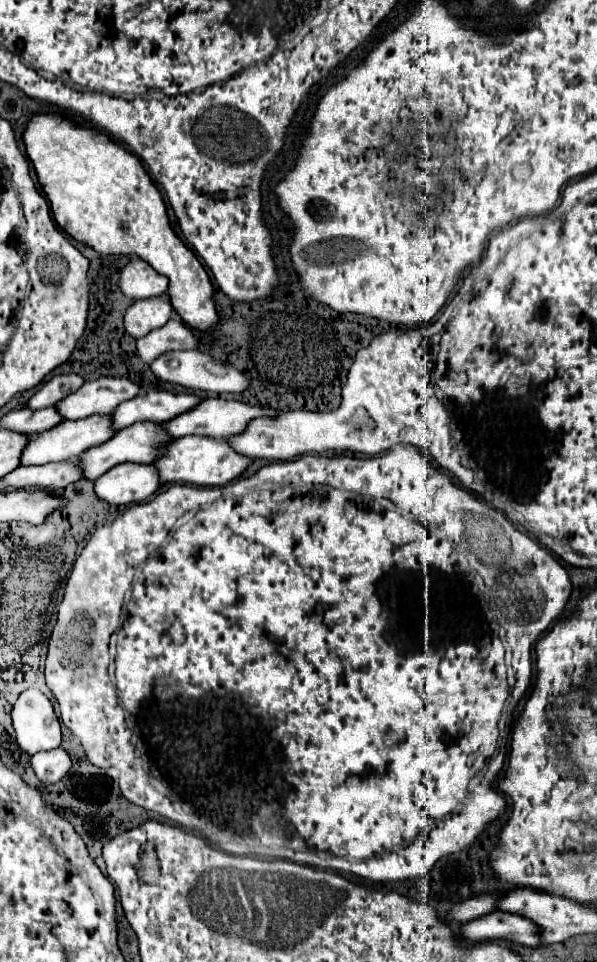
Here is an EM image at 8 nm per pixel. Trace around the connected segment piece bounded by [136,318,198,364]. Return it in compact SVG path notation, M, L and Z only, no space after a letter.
M170 318L162 328L156 328L154 332L146 334L146 338L136 342L138 356L146 362L152 364L158 356L170 350L190 350L196 348L196 338L192 330L178 318Z

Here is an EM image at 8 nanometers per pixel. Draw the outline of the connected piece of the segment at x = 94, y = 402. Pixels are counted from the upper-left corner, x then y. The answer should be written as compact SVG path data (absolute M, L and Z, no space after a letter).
M100 378L86 382L80 390L66 396L58 410L66 420L78 420L92 414L110 414L118 404L138 396L140 386L126 378Z

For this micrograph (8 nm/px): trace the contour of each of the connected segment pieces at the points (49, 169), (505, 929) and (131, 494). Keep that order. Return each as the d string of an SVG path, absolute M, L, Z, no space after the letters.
M38 112L34 114L24 132L22 140L26 146L26 154L30 162L34 164L38 182L42 186L42 192L46 194L56 224L74 240L94 248L98 254L136 254L144 262L152 264L156 272L164 274L170 280L168 296L174 306L174 310L180 314L180 318L196 328L196 330L208 330L218 324L218 314L212 302L212 282L196 258L196 254L186 248L186 244L174 234L168 222L166 204L162 200L160 190L154 186L152 178L140 164L140 160L130 154L126 148L122 148L118 142L110 140L106 134L96 132L86 126L74 124L70 118L58 114L58 112Z
M492 912L490 916L472 920L462 926L462 936L468 942L508 940L524 946L540 946L540 928L530 918L512 912Z
M118 464L100 476L94 484L96 494L108 504L128 506L146 502L160 486L160 476L154 466L146 464Z

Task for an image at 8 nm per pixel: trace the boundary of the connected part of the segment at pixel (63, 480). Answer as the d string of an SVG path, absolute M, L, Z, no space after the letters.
M56 462L44 466L18 466L10 476L2 478L8 488L42 488L58 490L84 480L84 472L76 462Z

